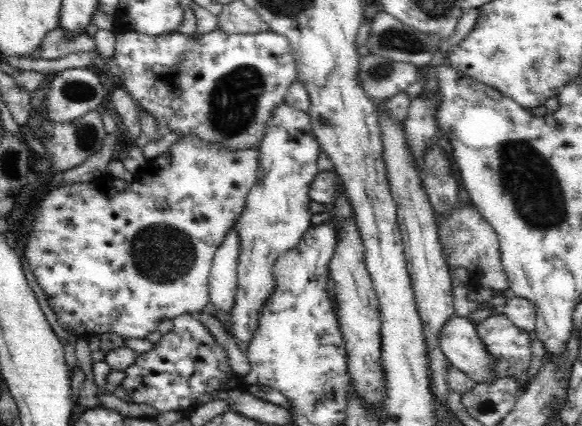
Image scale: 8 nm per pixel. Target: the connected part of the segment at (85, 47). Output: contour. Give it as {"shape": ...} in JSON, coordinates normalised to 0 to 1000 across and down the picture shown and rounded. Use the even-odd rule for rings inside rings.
{"shape":[[[101,61],[79,82],[69,113],[58,124],[58,136],[101,138],[134,120],[167,120],[160,73],[151,77],[146,68],[139,68],[124,77]]]}

